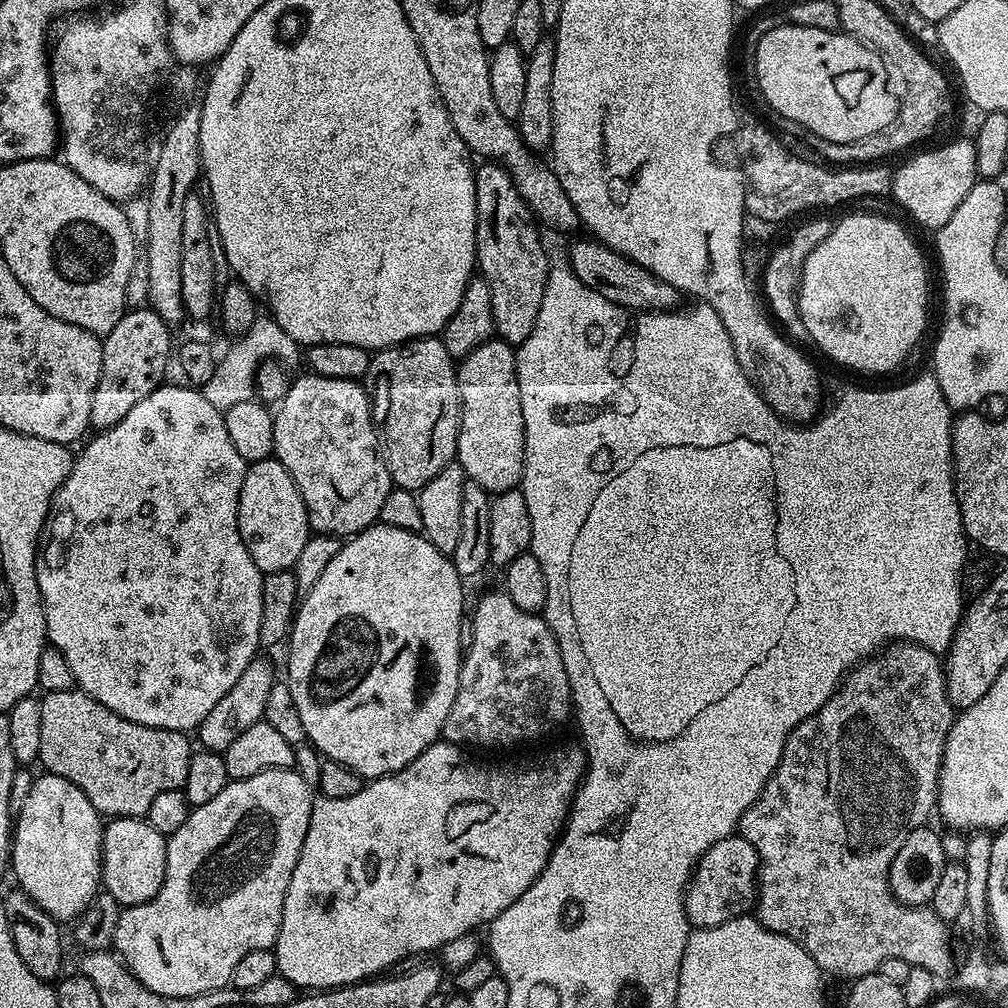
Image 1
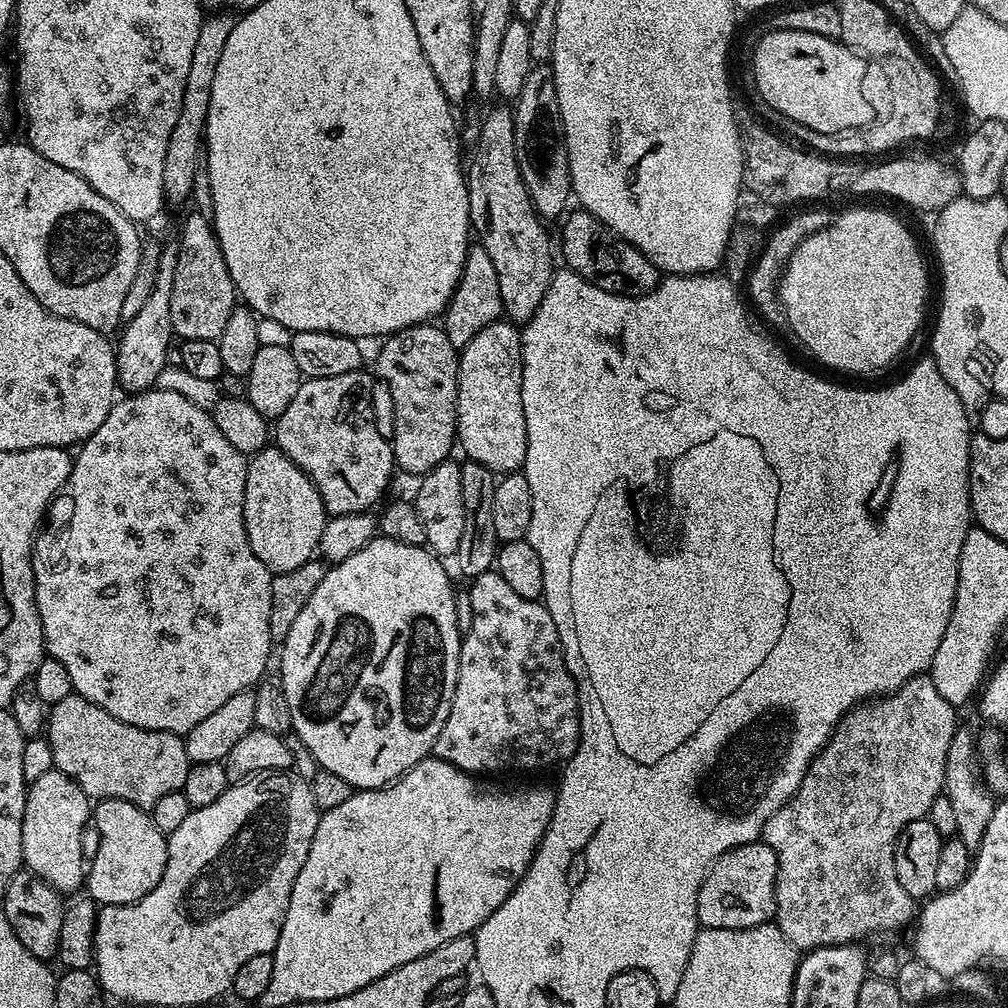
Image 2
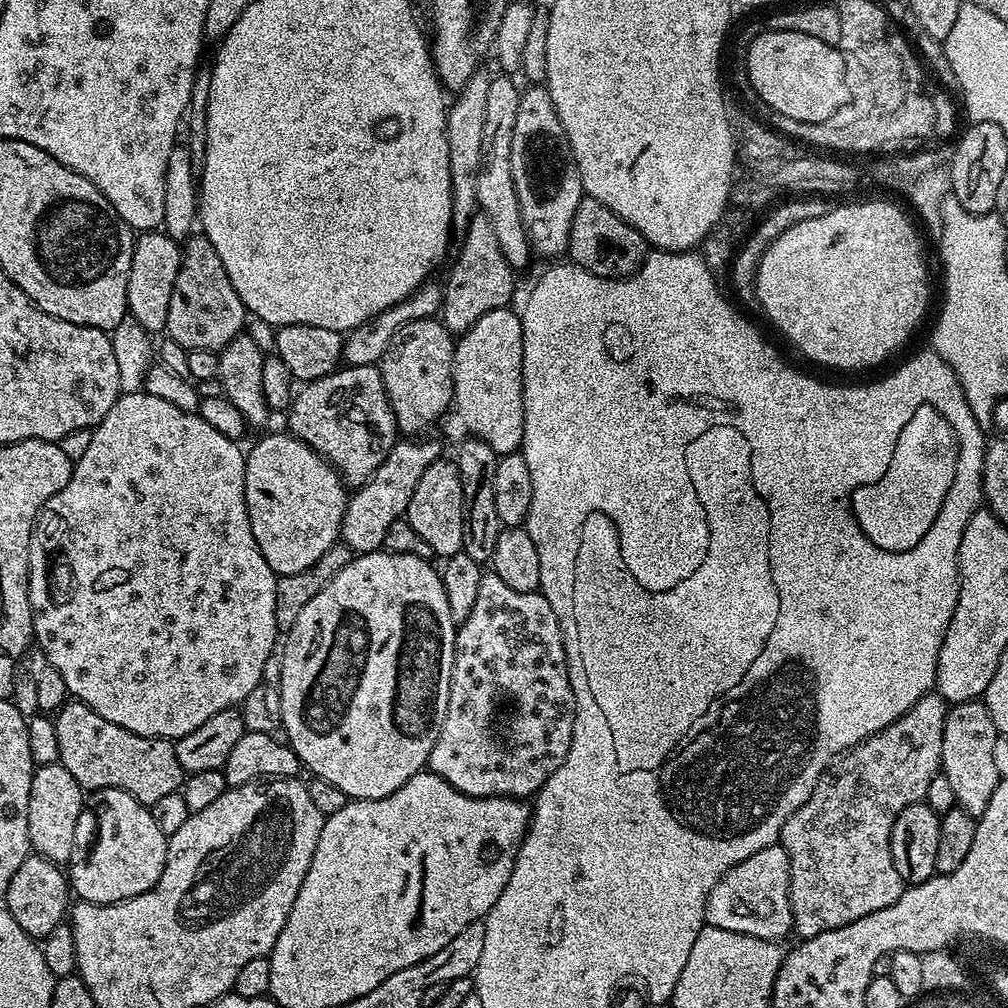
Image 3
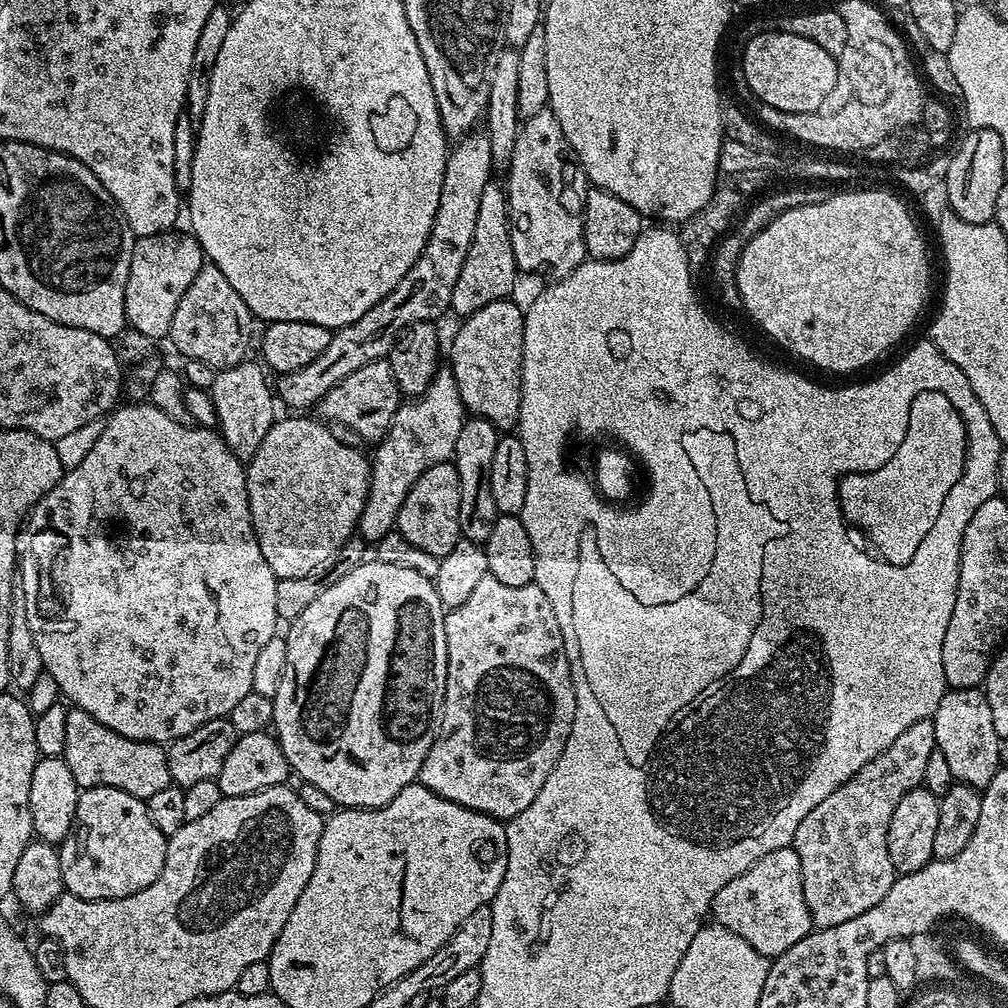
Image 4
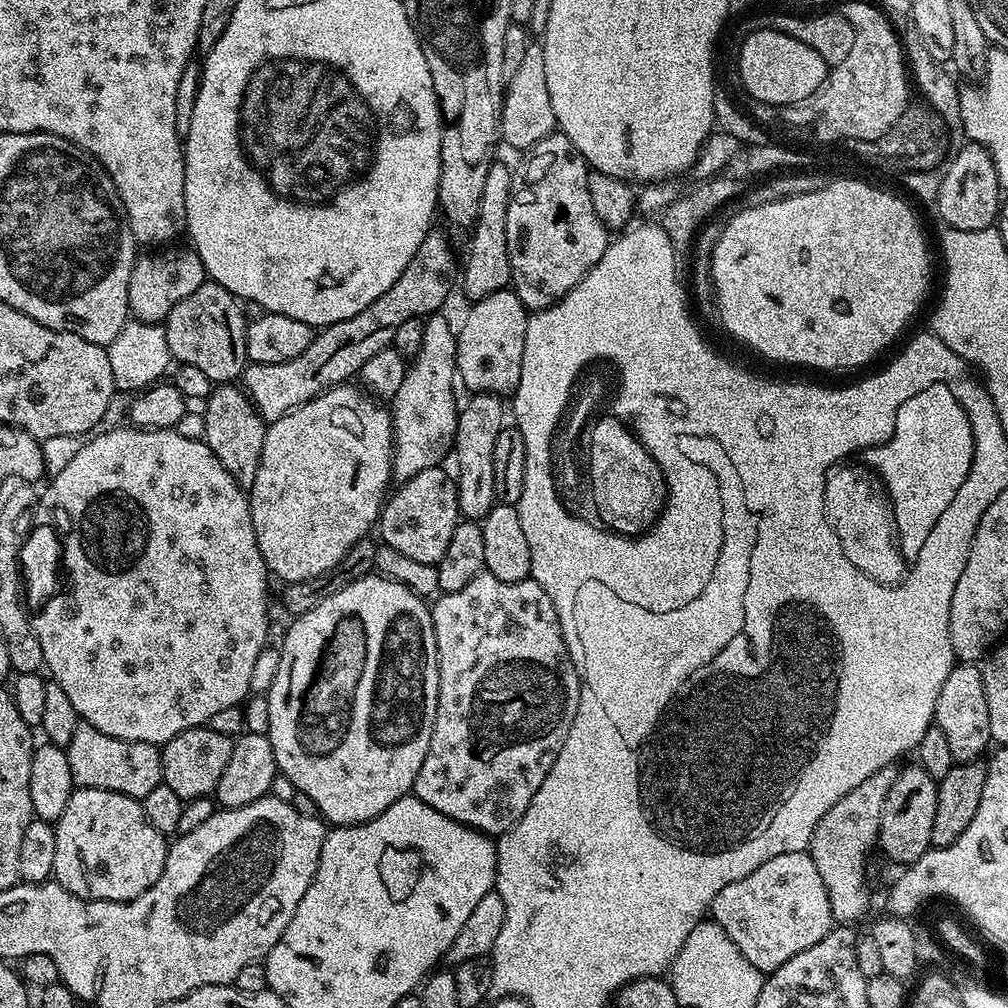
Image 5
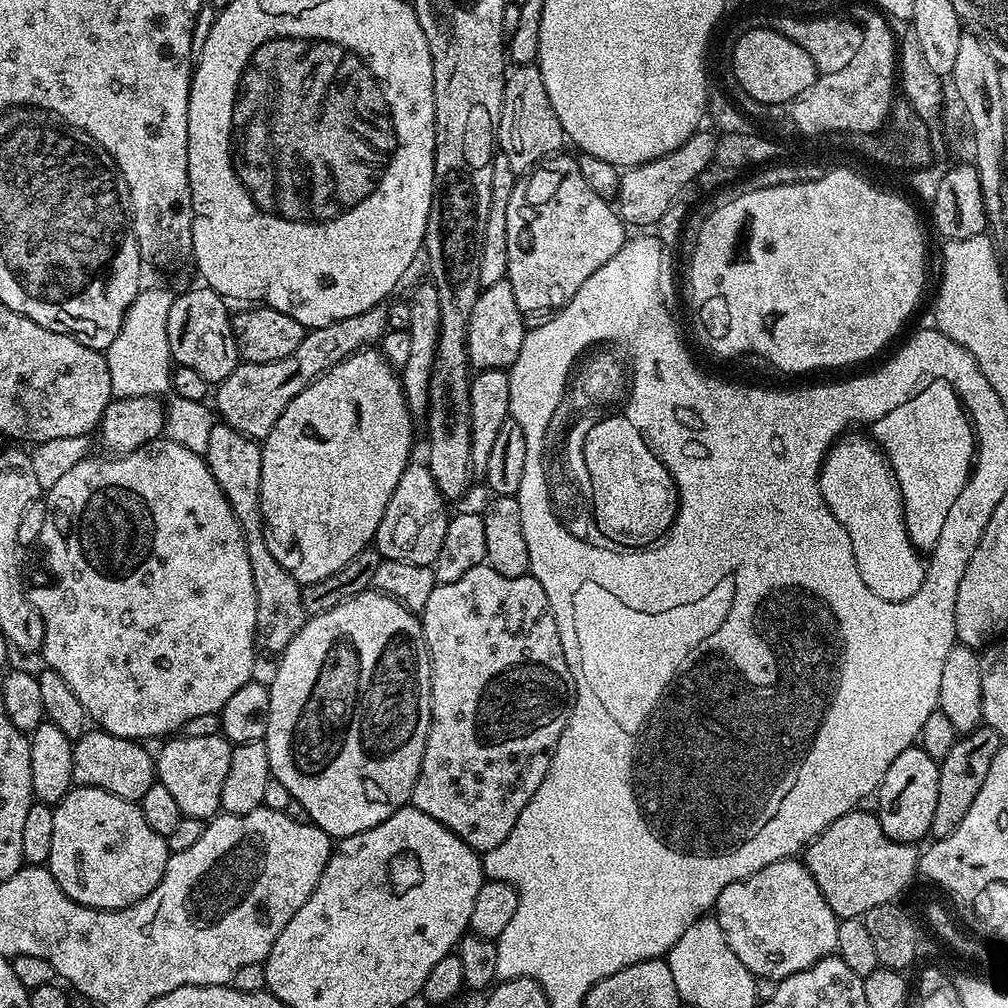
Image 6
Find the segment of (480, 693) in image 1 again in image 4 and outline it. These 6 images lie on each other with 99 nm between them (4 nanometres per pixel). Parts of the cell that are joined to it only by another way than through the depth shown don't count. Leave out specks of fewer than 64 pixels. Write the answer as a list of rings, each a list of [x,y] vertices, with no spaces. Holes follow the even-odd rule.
[[[484,575],[462,606],[445,611],[444,625],[446,626],[446,694],[440,711],[440,723],[436,726],[436,737],[420,767],[418,783],[426,786],[426,790],[450,802],[458,802],[458,806],[466,806],[470,810],[492,816],[501,822],[513,820],[515,816],[522,814],[522,810],[526,810],[526,806],[530,806],[530,802],[534,802],[538,790],[542,790],[550,770],[554,770],[554,762],[562,758],[566,738],[570,738],[570,726],[574,726],[576,695],[572,681],[572,667],[568,661],[558,618],[554,618],[550,598],[542,594],[536,583],[526,586],[505,586],[503,582],[498,582],[498,578]]]

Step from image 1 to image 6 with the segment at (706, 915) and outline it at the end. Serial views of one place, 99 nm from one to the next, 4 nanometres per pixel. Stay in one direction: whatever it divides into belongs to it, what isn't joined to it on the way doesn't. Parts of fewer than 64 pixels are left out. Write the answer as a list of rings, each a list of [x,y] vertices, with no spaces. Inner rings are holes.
[[[800,858],[770,862],[770,866],[762,866],[758,874],[730,882],[730,886],[718,894],[714,915],[718,926],[722,926],[722,934],[726,934],[726,942],[730,942],[730,950],[738,954],[742,966],[757,978],[765,976],[771,982],[785,980],[790,974],[798,974],[836,951],[840,920],[834,910],[830,910],[822,890],[818,890],[818,882],[814,882],[810,870]]]

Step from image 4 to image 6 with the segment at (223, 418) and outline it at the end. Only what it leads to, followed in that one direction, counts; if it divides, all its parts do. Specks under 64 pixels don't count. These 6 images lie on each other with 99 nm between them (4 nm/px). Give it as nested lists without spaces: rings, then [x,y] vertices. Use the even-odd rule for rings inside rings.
[[[223,422],[213,423],[210,430],[210,442],[206,459],[210,474],[214,474],[214,482],[226,494],[226,502],[230,502],[230,510],[234,510],[234,518],[240,524],[240,529],[246,542],[246,554],[250,558],[250,571],[254,574],[254,590],[256,591],[256,642],[261,649],[264,648],[273,654],[284,651],[284,647],[298,634],[298,630],[304,624],[306,613],[300,597],[301,585],[297,584],[293,576],[270,554],[270,546],[264,537],[264,521],[260,518],[260,487],[262,486],[262,454],[261,445],[251,440],[249,436],[243,436],[238,430],[234,430]]]

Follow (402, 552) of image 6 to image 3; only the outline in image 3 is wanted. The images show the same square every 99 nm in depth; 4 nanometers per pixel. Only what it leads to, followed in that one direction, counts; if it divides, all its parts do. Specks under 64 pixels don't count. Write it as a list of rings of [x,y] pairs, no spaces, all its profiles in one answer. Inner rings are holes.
[[[441,458],[435,460],[418,478],[414,494],[410,497],[410,506],[406,513],[410,526],[430,546],[437,557],[447,558],[464,550],[464,495],[462,478],[458,474],[455,459]]]

